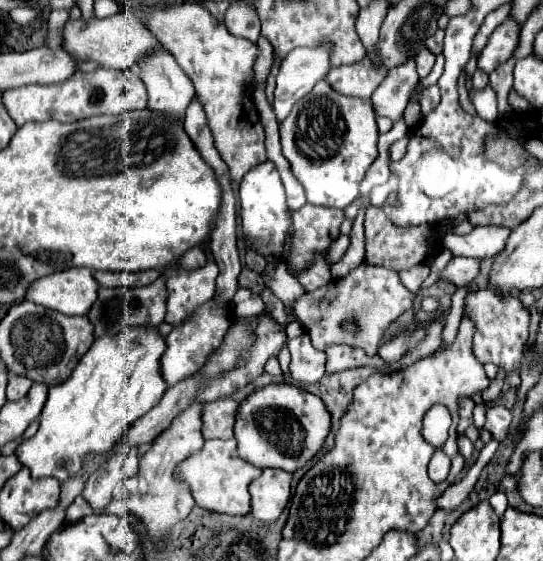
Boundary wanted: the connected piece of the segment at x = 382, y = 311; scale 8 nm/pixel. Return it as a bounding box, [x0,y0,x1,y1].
[261,262,415,356]

